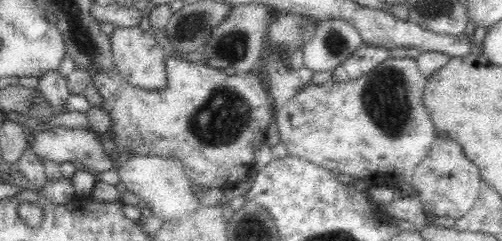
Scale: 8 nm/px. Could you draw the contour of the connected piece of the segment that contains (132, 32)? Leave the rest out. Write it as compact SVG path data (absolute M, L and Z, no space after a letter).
M116 27L110 34L112 44L112 56L116 70L120 72L123 79L138 88L162 92L168 86L168 76L166 76L166 62L164 59L168 55L165 50L156 42L152 32L142 28L120 28Z

